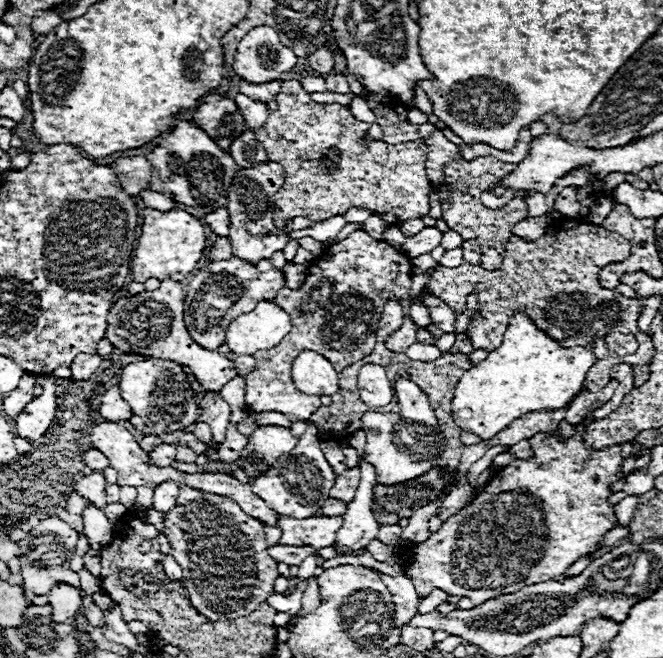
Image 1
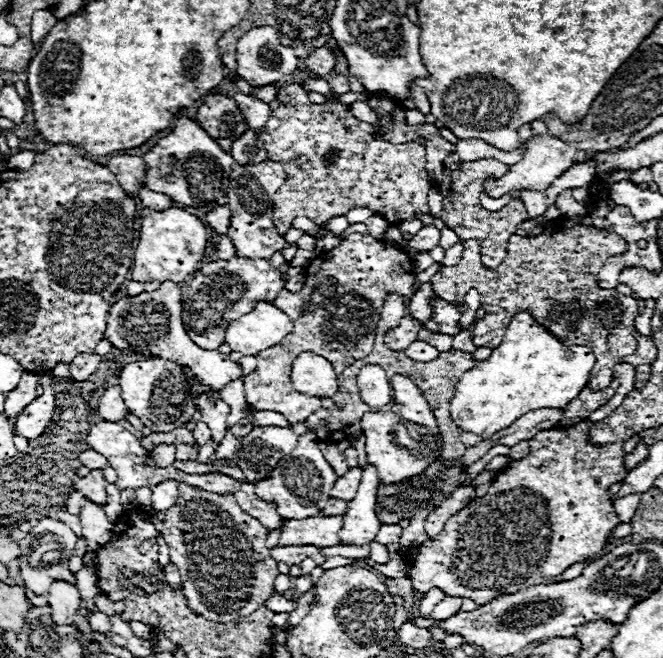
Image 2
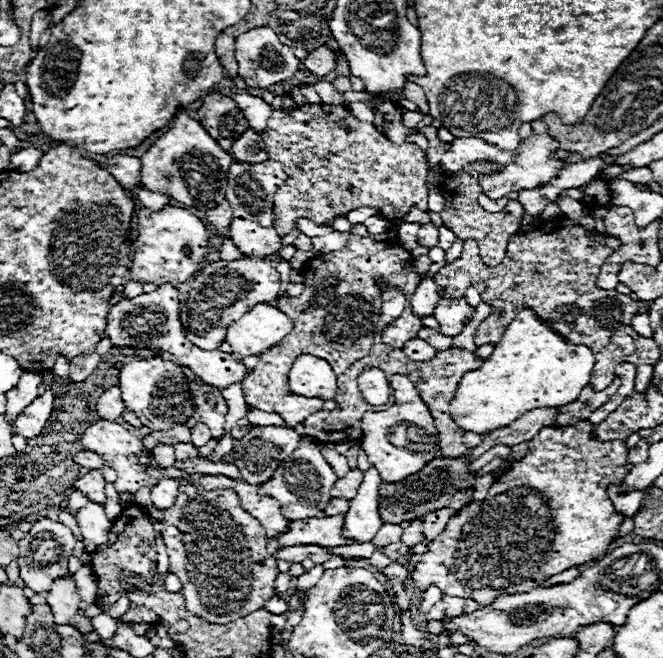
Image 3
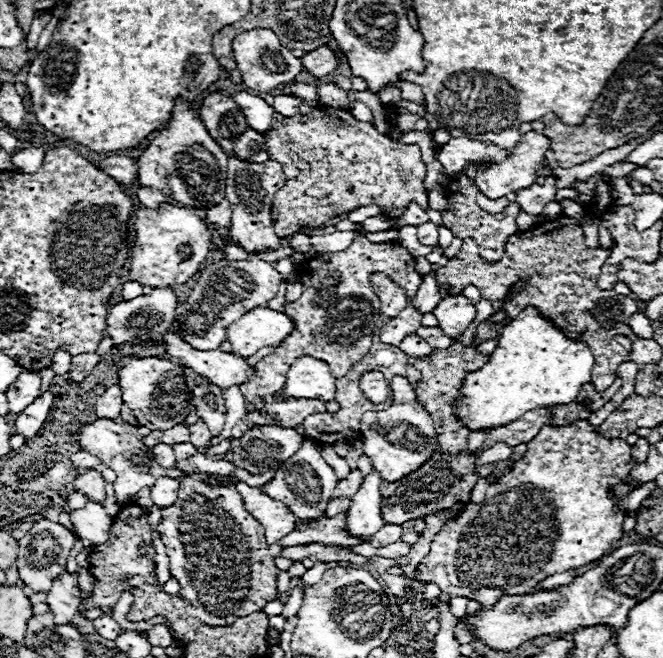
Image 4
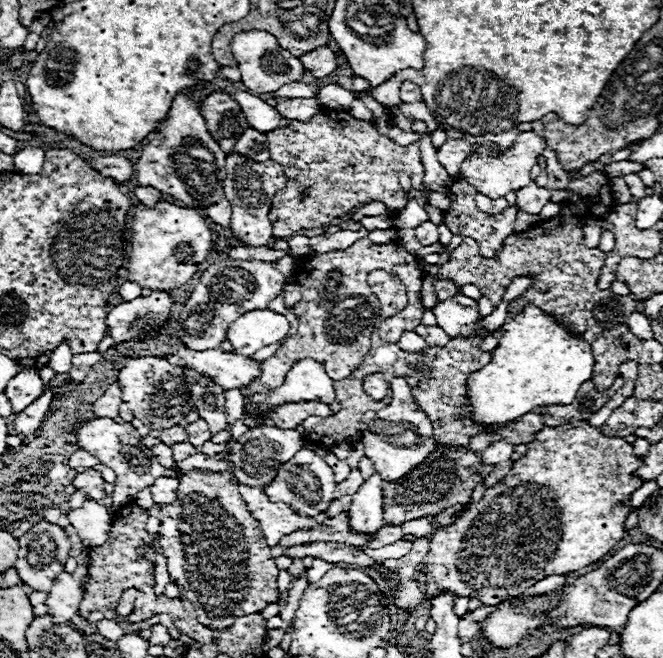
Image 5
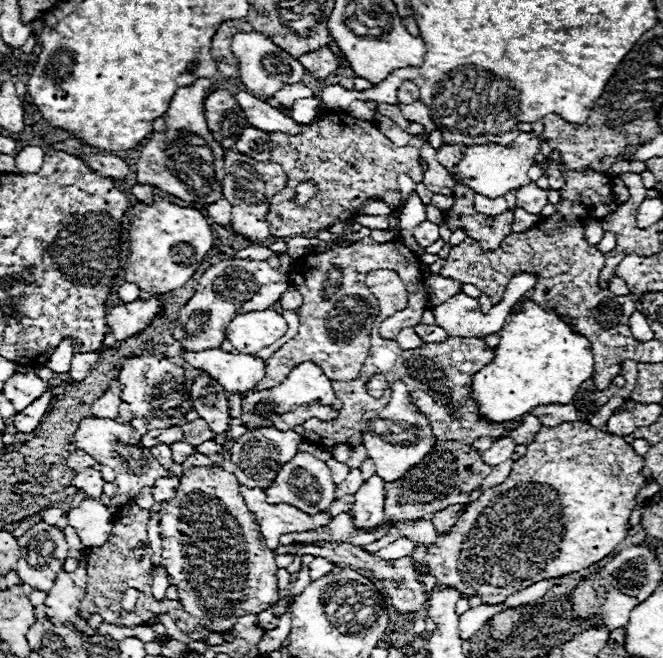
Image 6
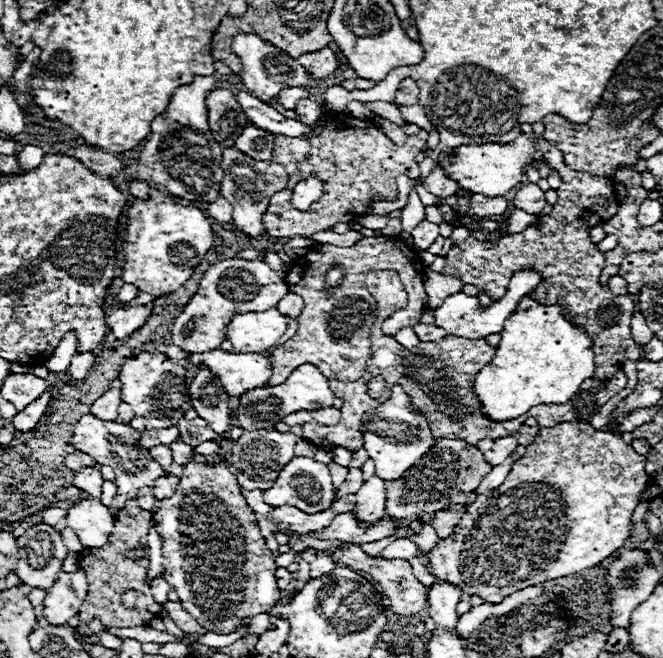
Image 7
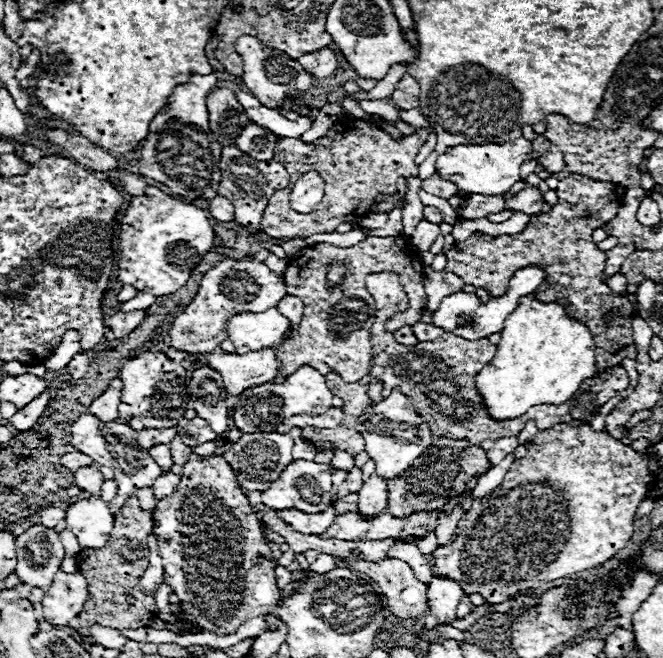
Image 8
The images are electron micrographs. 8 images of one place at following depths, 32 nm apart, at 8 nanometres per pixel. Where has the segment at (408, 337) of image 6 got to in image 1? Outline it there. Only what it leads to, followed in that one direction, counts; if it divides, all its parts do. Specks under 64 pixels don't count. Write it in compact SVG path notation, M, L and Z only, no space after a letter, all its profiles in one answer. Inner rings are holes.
M414 342L412 346L408 346L406 356L412 360L420 360L420 362L432 362L436 358L440 358L440 350L432 344L424 344L424 342Z

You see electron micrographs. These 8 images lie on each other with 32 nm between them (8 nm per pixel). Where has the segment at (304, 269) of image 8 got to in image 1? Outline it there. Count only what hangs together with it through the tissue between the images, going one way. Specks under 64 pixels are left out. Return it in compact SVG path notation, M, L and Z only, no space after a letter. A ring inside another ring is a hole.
M352 232L346 240L314 258L308 266L304 286L298 292L278 292L274 300L292 318L292 332L280 346L254 354L256 368L244 376L248 408L252 412L280 412L290 422L308 420L322 404L319 396L310 396L295 388L291 378L294 358L304 350L316 350L332 362L336 372L342 372L352 362L368 356L376 344L382 306L390 296L398 296L406 310L410 286L410 258L388 242L370 238L366 232ZM404 316L402 325L396 332L392 332L388 338L386 338L386 346L388 350L392 352L405 353L407 347L416 342L416 335L419 328L413 323L410 316Z

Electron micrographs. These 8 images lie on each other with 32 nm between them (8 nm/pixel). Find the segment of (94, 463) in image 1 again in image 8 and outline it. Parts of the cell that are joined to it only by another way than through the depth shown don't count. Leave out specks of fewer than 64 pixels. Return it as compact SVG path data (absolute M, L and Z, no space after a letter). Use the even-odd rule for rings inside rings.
M72 450L72 452L64 454L64 456L60 456L60 464L66 466L70 472L76 472L80 466L90 466L92 460L88 456L80 454L78 450Z

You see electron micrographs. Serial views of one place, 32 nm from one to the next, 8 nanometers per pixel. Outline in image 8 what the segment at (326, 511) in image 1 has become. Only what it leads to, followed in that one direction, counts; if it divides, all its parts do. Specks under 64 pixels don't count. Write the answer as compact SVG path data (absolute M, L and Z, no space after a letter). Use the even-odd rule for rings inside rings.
M348 494L348 496L340 498L340 500L336 500L336 502L334 502L334 506L336 506L338 514L354 512L354 510L358 508L358 494Z

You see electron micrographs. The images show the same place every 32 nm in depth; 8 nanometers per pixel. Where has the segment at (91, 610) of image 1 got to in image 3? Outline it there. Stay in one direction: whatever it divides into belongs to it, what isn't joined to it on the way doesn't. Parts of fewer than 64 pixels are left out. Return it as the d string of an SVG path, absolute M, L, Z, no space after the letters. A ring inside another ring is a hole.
M100 614L92 618L92 626L94 626L94 632L100 634L102 638L114 638L116 634L116 622L108 614Z

